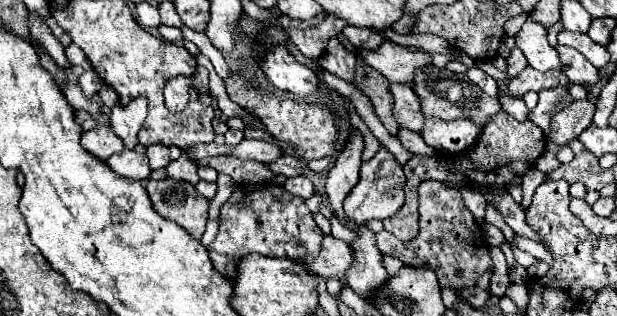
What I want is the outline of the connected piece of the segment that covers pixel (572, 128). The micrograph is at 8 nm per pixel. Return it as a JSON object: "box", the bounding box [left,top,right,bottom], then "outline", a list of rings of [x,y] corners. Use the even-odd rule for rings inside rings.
{"box":[549,101,595,145],"outline":[[[573,101],[569,107],[553,115],[549,137],[559,145],[567,145],[571,139],[579,137],[579,133],[591,125],[593,113],[595,113],[593,101]]]}

